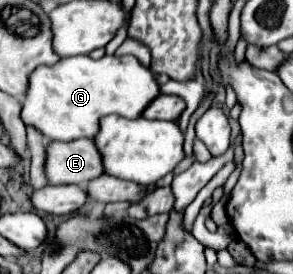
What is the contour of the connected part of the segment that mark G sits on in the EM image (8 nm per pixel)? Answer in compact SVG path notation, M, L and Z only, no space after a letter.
M89 56L61 58L53 66L39 66L29 82L29 92L23 102L21 118L25 124L35 126L51 140L71 142L77 138L95 138L99 132L99 120L107 114L119 114L123 118L139 118L143 110L161 94L155 74L143 66L135 56L103 56L101 60L91 60Z

